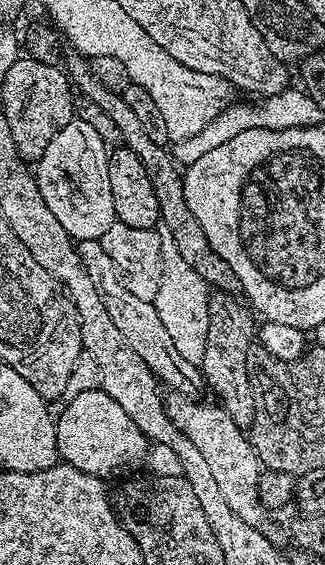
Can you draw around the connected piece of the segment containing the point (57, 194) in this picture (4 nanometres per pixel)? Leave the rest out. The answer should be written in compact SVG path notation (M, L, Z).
M78 122L78 151L74 158L78 161L78 190L74 190L74 174L70 170L62 170L57 174L54 170L37 171L36 181L42 198L50 204L52 216L60 220L71 239L78 242L101 240L104 232L116 221L114 213L114 197L112 184L108 176L108 148L96 136L96 131L88 124Z

